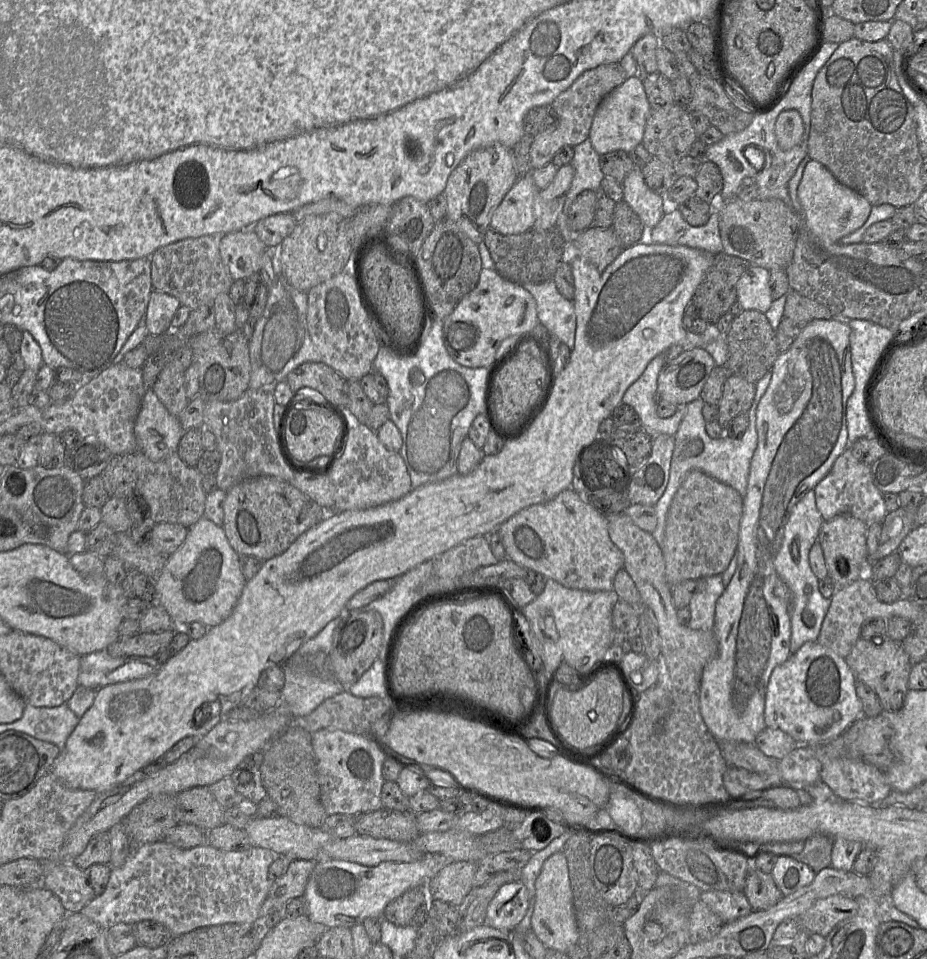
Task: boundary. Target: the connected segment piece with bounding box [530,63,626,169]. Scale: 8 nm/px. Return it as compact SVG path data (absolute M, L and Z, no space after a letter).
M607 63L584 71L572 85L560 93L551 106L558 115L558 126L550 133L536 136L530 147L530 164L532 169L538 169L552 162L556 152L563 146L576 146L589 138L595 111L603 100L625 80L623 69L619 63Z

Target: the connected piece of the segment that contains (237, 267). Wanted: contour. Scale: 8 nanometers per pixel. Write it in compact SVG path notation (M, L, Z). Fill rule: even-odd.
M253 229L222 235L219 244L221 258L234 281L259 273L261 258L267 249Z

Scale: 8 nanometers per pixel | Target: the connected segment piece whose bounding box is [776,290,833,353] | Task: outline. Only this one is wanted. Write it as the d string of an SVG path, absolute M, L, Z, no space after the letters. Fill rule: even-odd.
M789 291L786 295L784 313L776 331L779 352L786 352L811 321L831 318L833 314L824 305L798 292Z

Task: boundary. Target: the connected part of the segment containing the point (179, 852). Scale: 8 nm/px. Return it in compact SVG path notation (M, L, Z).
M163 841L142 844L122 866L112 867L104 892L80 912L105 930L118 923L156 921L165 925L173 937L211 925L253 924L259 918L260 908L269 896L274 882L269 878L269 867L278 857L275 852L260 847L225 851L207 843L191 849L181 849Z

